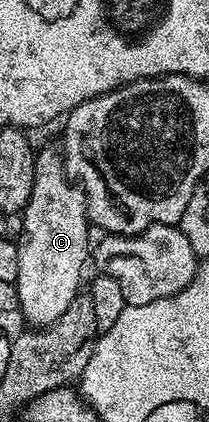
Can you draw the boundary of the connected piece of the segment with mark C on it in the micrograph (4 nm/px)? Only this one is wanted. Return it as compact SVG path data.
M48 146L45 150L42 148L36 150L36 175L34 176L34 188L30 192L30 200L26 204L26 208L22 212L24 223L20 226L20 238L18 237L18 280L16 283L16 291L18 292L18 300L20 301L19 313L24 313L24 318L29 327L39 328L48 326L54 320L58 320L58 316L62 316L62 312L66 312L66 308L72 306L73 300L77 294L81 293L80 277L84 274L84 265L90 262L90 242L88 246L88 230L90 231L90 223L88 221L88 206L84 203L84 192L79 186L75 185L71 178L68 177L64 170L64 155L59 149L56 150L52 146Z

